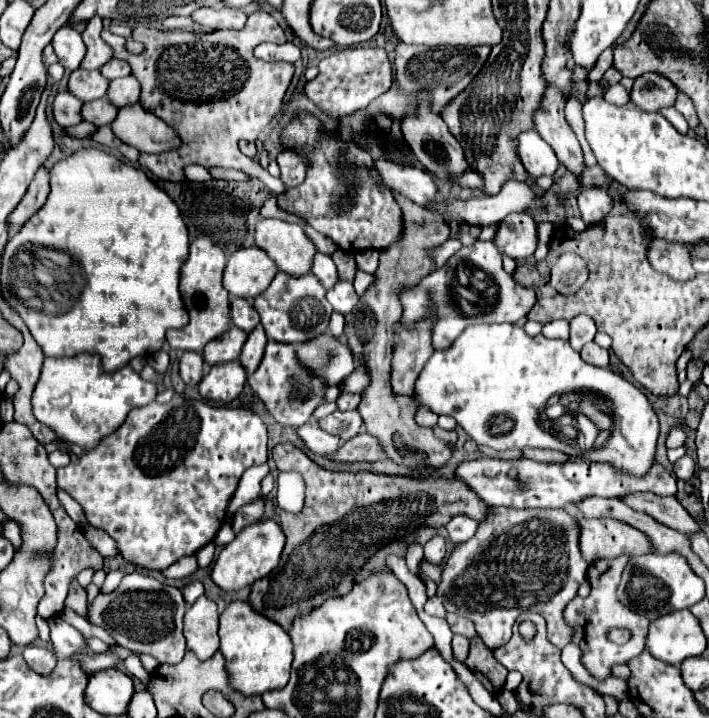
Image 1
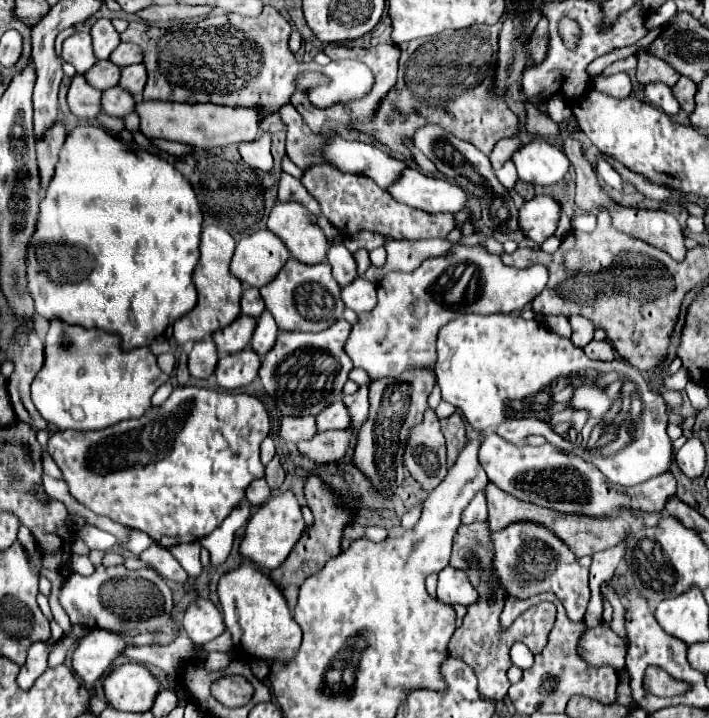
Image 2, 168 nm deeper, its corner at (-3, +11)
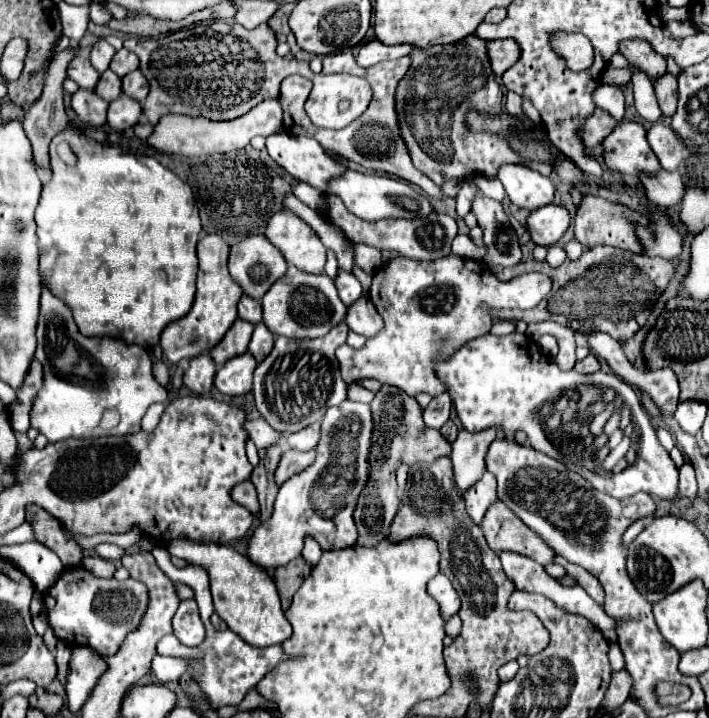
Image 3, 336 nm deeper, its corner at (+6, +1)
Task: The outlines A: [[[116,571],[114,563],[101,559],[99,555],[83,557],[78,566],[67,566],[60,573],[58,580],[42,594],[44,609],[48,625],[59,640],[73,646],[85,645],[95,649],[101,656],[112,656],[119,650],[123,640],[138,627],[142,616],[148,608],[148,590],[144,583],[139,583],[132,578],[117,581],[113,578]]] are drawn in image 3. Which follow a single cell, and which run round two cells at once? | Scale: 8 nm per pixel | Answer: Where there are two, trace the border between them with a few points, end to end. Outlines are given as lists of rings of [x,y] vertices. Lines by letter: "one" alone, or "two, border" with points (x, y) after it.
A: two, border (80, 565), (98, 576), (112, 578)

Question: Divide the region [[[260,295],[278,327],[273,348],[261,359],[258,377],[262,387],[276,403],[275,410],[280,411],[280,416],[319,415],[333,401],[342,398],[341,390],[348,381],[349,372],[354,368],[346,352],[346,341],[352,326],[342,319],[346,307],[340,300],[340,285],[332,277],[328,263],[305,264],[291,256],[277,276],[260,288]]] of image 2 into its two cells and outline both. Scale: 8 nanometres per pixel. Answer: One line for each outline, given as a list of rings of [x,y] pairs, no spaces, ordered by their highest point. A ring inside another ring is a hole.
[[[293,256],[286,261],[277,276],[268,285],[260,288],[260,295],[265,302],[266,310],[271,312],[271,316],[280,331],[311,333],[323,331],[331,327],[336,321],[340,321],[346,309],[343,301],[340,300],[340,285],[332,277],[330,265],[326,262],[305,264],[302,261],[297,261]]]
[[[341,319],[328,329],[317,333],[278,330],[273,348],[261,359],[258,377],[266,394],[276,403],[275,410],[280,411],[280,416],[316,416],[333,401],[342,398],[341,390],[348,381],[349,372],[354,368],[352,360],[346,352],[346,341],[351,328],[349,322]]]

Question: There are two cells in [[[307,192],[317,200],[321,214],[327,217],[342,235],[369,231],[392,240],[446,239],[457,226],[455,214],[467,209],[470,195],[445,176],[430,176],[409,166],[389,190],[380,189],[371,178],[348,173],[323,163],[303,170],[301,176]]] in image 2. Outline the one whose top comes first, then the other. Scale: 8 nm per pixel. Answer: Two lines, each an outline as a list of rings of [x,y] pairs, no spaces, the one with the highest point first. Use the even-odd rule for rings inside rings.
[[[328,163],[303,170],[301,183],[317,200],[321,214],[344,236],[367,230],[391,237],[392,240],[446,239],[447,234],[457,226],[454,214],[431,214],[399,203],[388,190],[380,189],[371,178],[342,171]]]
[[[409,166],[388,192],[404,205],[427,213],[456,214],[467,209],[470,195],[445,176],[430,176]]]

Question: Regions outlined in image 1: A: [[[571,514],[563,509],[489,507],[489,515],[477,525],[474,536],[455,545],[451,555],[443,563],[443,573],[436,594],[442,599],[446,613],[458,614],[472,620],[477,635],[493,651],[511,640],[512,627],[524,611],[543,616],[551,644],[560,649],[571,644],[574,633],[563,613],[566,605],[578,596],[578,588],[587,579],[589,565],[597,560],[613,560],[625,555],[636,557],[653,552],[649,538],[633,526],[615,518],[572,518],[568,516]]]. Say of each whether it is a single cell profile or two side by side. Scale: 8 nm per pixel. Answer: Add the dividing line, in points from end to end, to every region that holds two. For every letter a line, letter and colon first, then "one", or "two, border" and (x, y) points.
A: two, border (577, 518), (578, 548), (582, 557), (589, 564)

